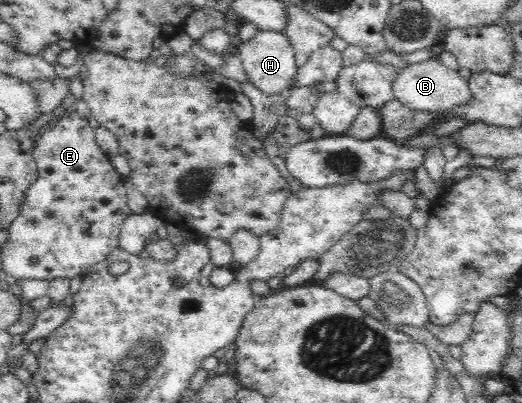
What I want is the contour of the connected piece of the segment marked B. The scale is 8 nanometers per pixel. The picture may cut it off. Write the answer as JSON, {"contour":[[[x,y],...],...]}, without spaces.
{"contour":[[[427,59],[413,64],[398,72],[396,80],[392,84],[394,98],[408,108],[424,112],[448,112],[472,102],[472,91],[468,80],[458,73],[448,69],[439,60]]]}

